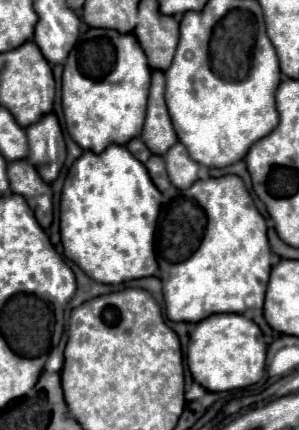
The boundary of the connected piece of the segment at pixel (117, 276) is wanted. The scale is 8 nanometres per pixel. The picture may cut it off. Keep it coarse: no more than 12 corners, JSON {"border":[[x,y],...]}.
{"border":[[122,145],[60,199],[64,255],[120,285],[158,271],[160,191]]}

